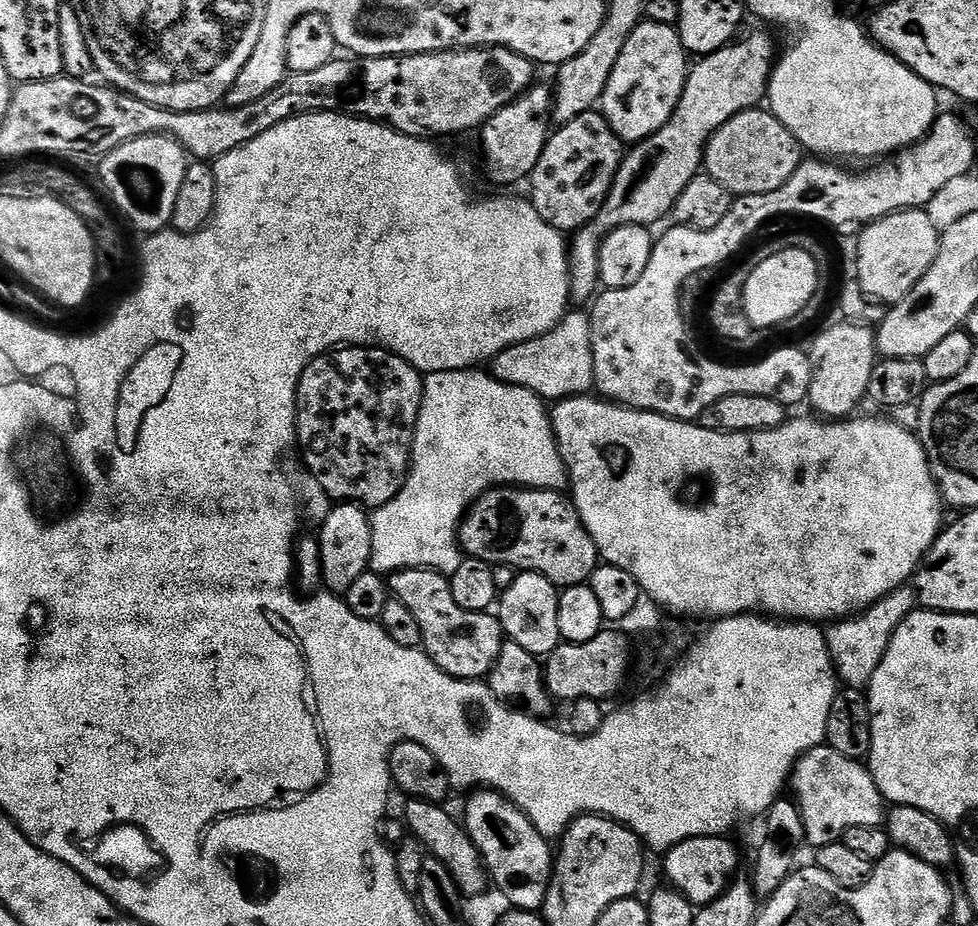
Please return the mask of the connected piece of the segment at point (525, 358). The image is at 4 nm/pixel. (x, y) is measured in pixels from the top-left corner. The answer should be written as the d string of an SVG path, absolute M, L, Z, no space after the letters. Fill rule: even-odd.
M569 311L545 336L530 338L502 350L490 362L490 375L503 384L522 386L545 402L559 402L569 396L591 393L596 375L589 313Z

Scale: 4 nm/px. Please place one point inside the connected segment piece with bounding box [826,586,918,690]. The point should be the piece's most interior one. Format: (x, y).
(857, 644)

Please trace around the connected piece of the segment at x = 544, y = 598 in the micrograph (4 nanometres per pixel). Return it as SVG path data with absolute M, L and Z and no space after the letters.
M520 572L514 586L505 590L498 600L498 619L509 640L518 642L522 650L530 650L537 658L547 658L562 643L558 628L561 593L541 572Z

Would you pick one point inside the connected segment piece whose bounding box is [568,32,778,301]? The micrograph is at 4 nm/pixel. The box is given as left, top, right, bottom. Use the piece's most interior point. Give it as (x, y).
(734, 79)

